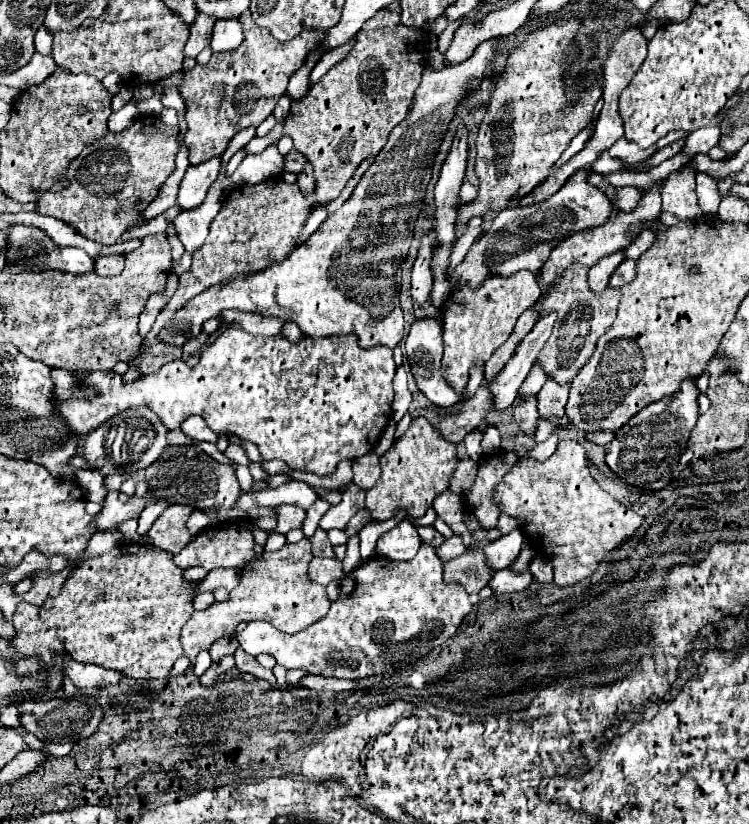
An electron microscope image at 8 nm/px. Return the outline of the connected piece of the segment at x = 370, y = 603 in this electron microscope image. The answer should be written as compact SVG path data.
M429 543L419 547L419 553L409 561L389 561L385 557L369 557L355 571L347 573L339 585L339 599L331 601L329 613L317 623L309 625L299 633L281 633L271 623L251 621L239 635L239 645L249 655L267 653L277 659L279 665L287 669L305 669L323 677L337 679L359 679L381 673L401 671L399 667L409 667L425 653L441 647L451 635L455 635L463 617L471 611L473 603L469 593L457 581L447 583L443 579L443 561L437 555L437 549Z

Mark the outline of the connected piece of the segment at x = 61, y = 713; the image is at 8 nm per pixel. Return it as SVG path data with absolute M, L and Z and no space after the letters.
M81 693L71 697L53 697L47 701L31 699L21 709L21 725L47 743L77 743L81 739L87 739L97 731L103 717L105 711L97 703L97 699L83 697Z

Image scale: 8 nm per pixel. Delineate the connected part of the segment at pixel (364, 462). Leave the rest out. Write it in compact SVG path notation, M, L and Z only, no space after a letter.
M367 453L353 461L353 483L361 489L371 489L379 479L379 457L375 453Z

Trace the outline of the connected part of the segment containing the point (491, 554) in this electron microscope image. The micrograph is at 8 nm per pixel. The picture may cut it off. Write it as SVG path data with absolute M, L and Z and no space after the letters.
M519 529L487 543L483 547L487 567L489 569L507 569L509 563L513 563L513 559L519 555L521 543L523 543L523 533Z

